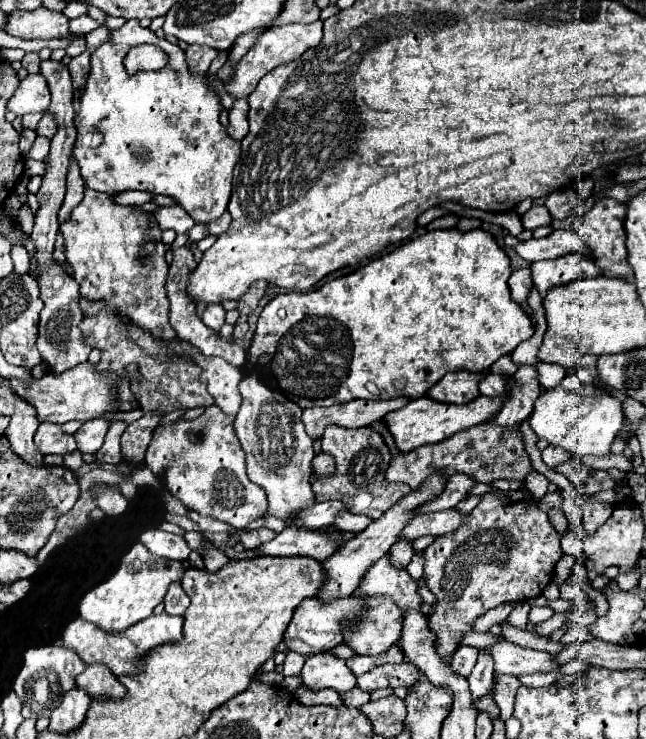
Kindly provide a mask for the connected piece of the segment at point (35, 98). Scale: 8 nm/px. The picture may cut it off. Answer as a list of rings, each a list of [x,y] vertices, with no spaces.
[[[28,74],[14,96],[8,100],[8,110],[16,116],[32,114],[32,112],[46,112],[50,106],[50,90],[42,74]]]

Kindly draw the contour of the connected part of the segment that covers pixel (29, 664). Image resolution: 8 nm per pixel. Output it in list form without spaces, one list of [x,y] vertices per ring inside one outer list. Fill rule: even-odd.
[[[46,644],[46,646],[26,650],[22,668],[12,684],[12,690],[22,702],[22,716],[34,720],[40,716],[50,716],[52,710],[58,708],[58,702],[62,702],[64,694],[76,688],[76,676],[82,674],[84,668],[86,664],[78,658],[78,654],[74,654],[74,650],[66,646]]]

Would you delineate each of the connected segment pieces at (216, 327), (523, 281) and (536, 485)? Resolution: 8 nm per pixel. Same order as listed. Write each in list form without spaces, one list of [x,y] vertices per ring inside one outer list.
[[[214,304],[214,306],[206,306],[204,308],[204,314],[202,314],[202,322],[212,328],[214,332],[220,332],[220,328],[224,326],[224,316],[226,316],[226,310],[220,306],[220,304]]]
[[[520,268],[520,270],[514,270],[510,280],[508,280],[508,286],[510,286],[510,294],[514,298],[516,304],[524,304],[528,300],[528,294],[532,290],[532,272],[530,268]]]
[[[536,471],[530,473],[525,481],[525,487],[531,492],[534,499],[542,498],[547,493],[547,487],[550,483],[543,474]]]

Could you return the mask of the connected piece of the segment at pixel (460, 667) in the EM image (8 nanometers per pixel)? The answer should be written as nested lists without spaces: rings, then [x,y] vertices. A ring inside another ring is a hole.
[[[460,644],[458,646],[458,652],[452,654],[452,670],[458,672],[458,674],[462,674],[462,676],[468,676],[470,670],[474,668],[476,656],[478,656],[478,648]]]

